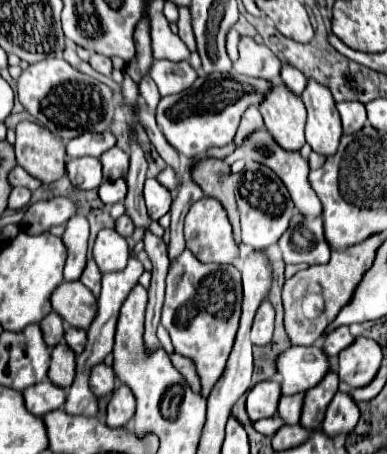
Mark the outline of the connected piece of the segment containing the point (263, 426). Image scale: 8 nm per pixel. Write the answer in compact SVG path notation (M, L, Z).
M274 415L274 417L268 417L268 419L256 421L254 429L258 429L258 433L262 433L262 435L274 435L282 425L284 425L284 421L278 415Z

